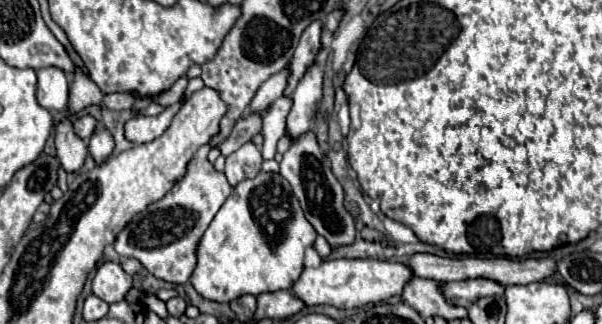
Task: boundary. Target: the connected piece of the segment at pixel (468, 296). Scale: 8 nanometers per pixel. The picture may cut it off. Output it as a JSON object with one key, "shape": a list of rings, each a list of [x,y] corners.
{"shape":[[[475,278],[475,280],[461,280],[461,282],[445,282],[445,284],[439,286],[439,290],[443,292],[445,300],[451,306],[471,308],[471,304],[475,304],[483,296],[503,294],[505,286],[501,286],[501,284],[493,282],[493,280]]]}

